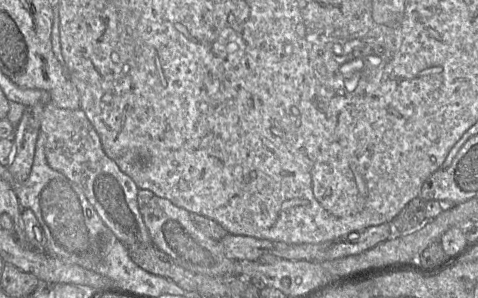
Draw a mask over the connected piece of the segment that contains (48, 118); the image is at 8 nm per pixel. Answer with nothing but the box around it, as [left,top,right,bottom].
[40,101,151,248]

